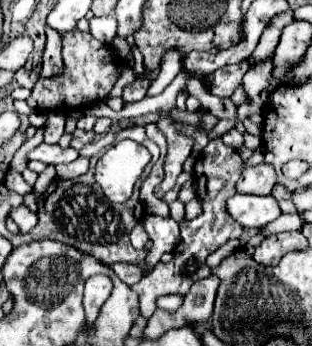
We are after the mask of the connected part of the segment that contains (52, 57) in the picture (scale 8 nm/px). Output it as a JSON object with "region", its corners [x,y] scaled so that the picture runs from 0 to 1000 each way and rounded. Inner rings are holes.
{"region":[[[160,78],[147,84],[154,118],[147,118],[147,147],[141,147],[141,188],[135,188],[135,223],[179,223],[205,211],[205,171],[199,171],[199,113],[186,90],[167,90]]]}

